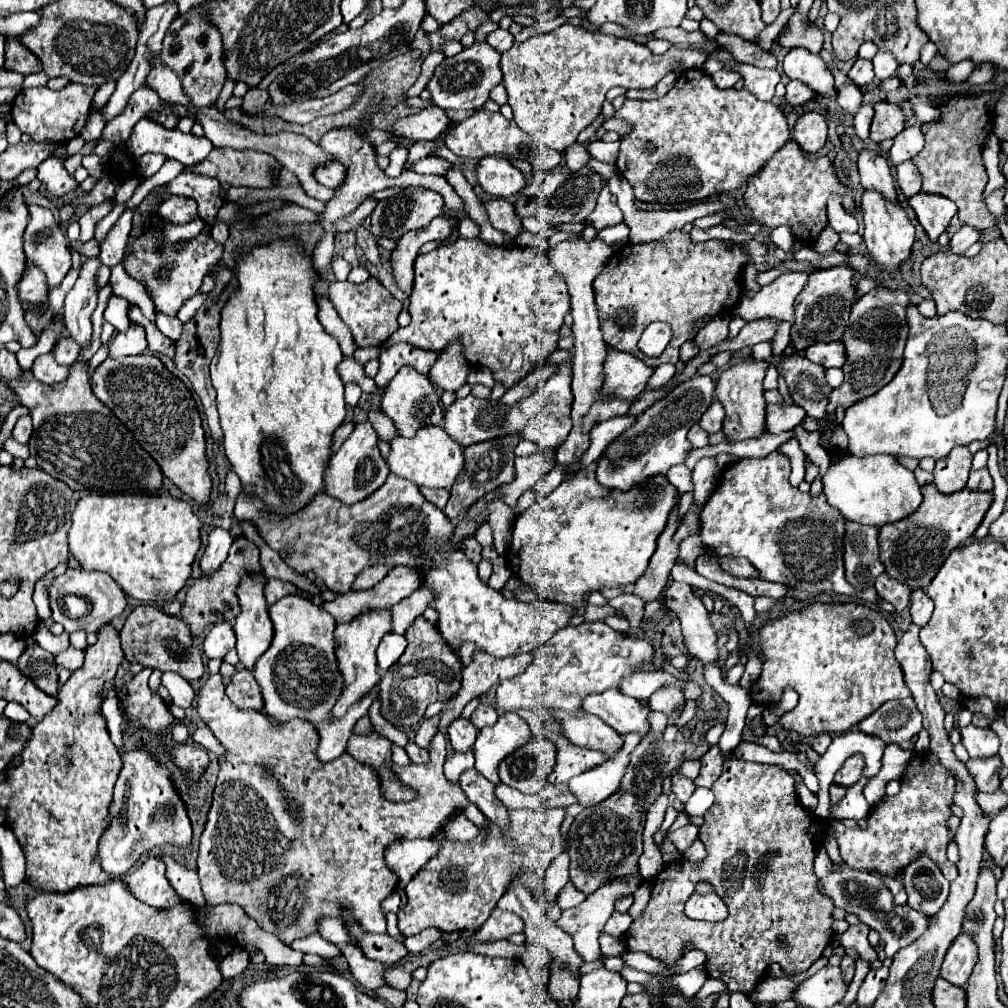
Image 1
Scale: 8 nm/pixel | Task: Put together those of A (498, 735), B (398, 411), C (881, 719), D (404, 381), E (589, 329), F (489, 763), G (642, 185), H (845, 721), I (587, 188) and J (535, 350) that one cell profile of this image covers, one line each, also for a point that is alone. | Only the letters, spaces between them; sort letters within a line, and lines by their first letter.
A F
B D
C
E
G
H
I
J

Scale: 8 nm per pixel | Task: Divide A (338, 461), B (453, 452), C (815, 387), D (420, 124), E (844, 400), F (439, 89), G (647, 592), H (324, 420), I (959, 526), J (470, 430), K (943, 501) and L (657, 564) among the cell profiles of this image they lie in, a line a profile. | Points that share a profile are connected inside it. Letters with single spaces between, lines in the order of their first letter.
A
B
C
D
E
F
G L
H
I K
J

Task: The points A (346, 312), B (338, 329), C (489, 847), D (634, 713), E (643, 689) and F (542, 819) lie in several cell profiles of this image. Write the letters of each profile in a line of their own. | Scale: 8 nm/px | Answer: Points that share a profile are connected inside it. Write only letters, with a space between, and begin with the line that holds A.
A
B
C F
D
E

